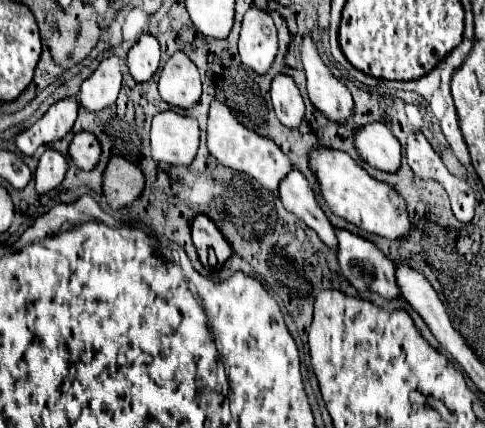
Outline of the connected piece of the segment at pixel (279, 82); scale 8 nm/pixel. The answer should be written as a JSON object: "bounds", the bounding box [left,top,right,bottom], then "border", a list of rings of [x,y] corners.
{"bounds":[271,74,305,128],"border":[[[277,74],[271,82],[271,102],[279,122],[297,128],[305,116],[305,104],[295,80],[289,74]]]}

